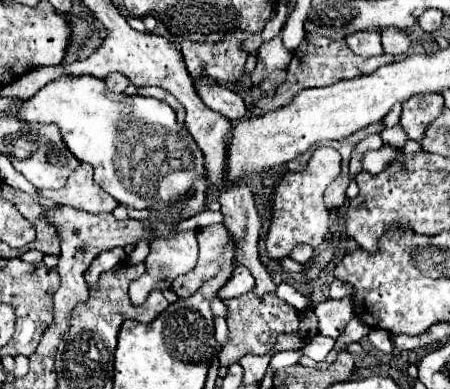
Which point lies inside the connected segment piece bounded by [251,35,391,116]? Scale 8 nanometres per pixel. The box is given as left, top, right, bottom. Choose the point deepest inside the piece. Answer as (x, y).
(317, 57)

